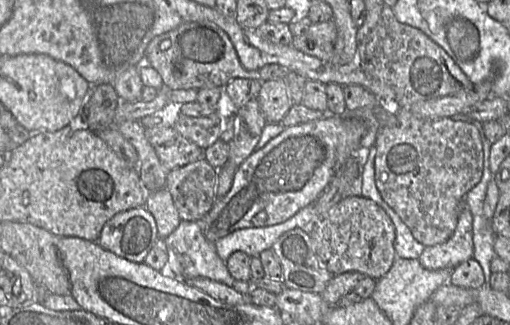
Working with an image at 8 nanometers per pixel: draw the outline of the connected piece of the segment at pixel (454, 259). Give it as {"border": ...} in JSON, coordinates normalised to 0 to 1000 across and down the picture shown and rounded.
{"border":[[[912,631],[886,726],[867,751],[833,760],[820,794],[839,831],[890,828],[927,794],[927,668]]]}

